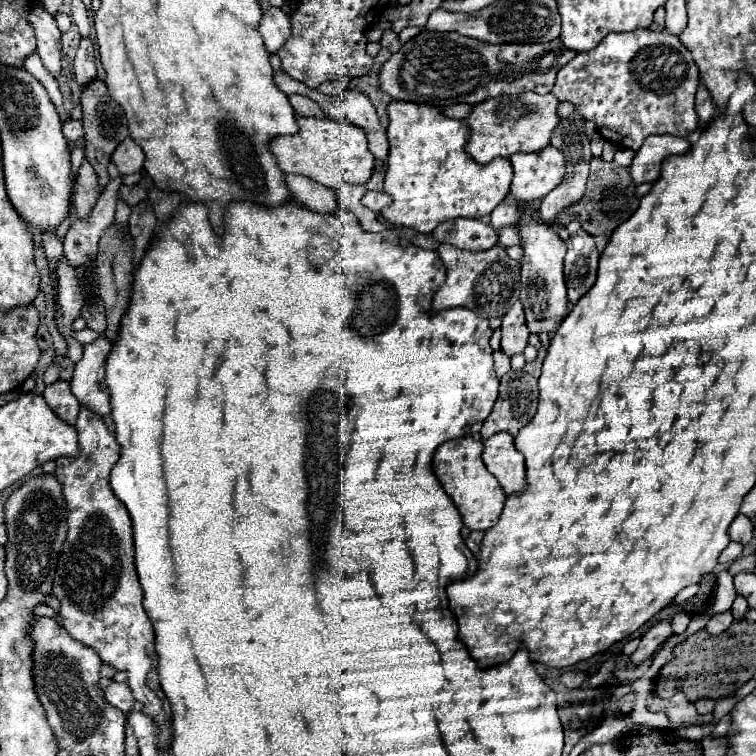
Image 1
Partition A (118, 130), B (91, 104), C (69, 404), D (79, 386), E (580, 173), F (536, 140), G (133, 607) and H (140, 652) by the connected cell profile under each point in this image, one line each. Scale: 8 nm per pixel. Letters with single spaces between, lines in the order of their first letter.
A B
C
D
E
F
G H

